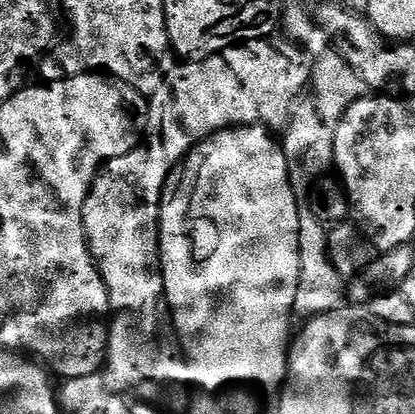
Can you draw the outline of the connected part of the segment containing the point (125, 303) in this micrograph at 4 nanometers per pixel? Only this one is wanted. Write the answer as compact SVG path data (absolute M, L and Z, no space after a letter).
M260 38L257 42L242 42L239 46L226 48L221 54L204 58L200 62L184 60L179 64L173 65L171 72L166 76L166 80L162 84L162 88L158 88L158 92L150 95L149 102L152 103L148 106L148 123L145 126L143 123L142 137L137 141L136 146L130 152L126 152L126 156L118 156L114 160L105 162L96 173L96 178L92 182L92 191L86 196L82 220L84 221L84 231L86 232L88 247L92 253L92 259L96 262L96 267L106 284L106 292L108 293L108 309L110 311L110 321L108 323L108 356L106 359L106 369L103 371L102 377L106 385L118 395L123 395L125 393L124 390L130 390L130 392L135 391L137 387L153 381L157 377L155 375L156 333L160 330L159 306L162 306L162 299L164 298L164 273L160 267L160 201L164 195L164 185L168 183L169 176L184 161L186 155L199 142L209 138L211 134L216 134L219 130L231 130L233 126L266 126L273 132L280 132L288 125L288 119L292 116L292 107L300 101L302 95L305 93L306 87L309 85L310 62L299 46L288 40L283 41L276 43L276 40Z

